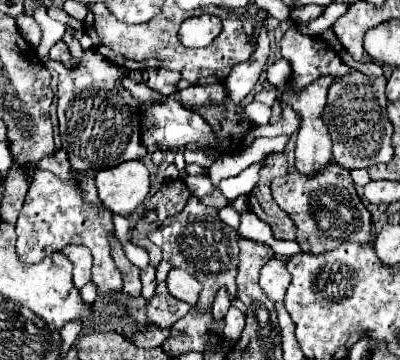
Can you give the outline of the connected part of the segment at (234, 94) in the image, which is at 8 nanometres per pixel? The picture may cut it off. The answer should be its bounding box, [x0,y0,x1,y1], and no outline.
[223,30,269,104]

